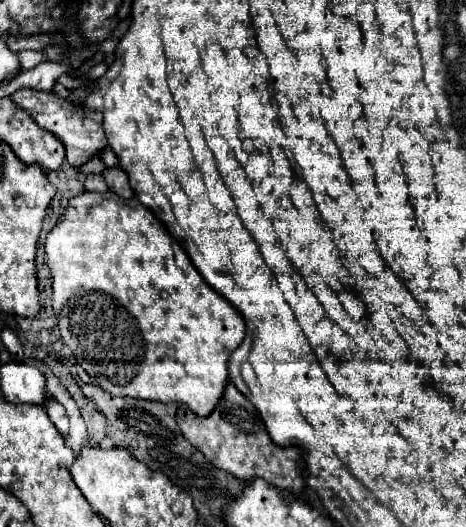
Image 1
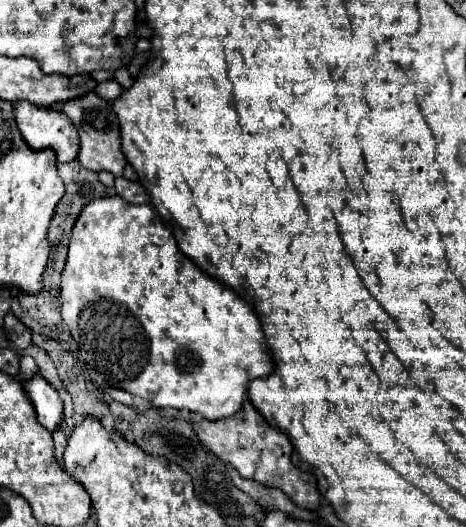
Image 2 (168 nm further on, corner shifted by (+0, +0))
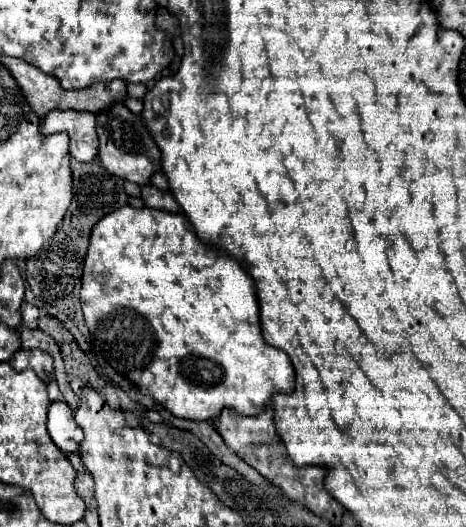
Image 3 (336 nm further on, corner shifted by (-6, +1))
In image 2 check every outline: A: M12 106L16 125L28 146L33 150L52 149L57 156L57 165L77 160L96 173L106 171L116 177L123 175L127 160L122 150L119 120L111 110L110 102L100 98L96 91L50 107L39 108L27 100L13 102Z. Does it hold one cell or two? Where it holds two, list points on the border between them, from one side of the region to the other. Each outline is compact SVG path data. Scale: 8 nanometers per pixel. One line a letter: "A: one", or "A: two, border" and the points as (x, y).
A: two, border (48, 108), (61, 111), (75, 125), (79, 139), (77, 159)

